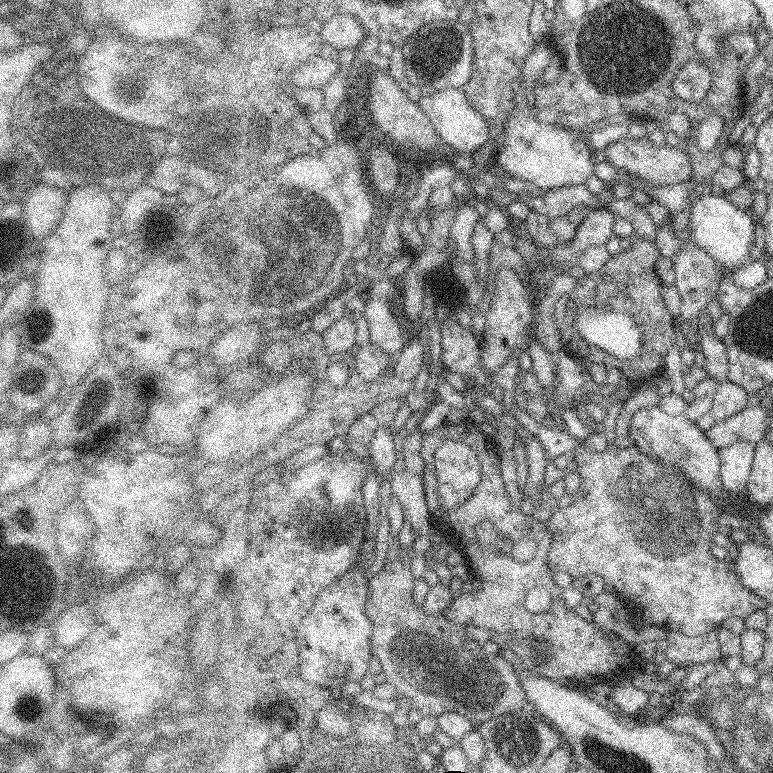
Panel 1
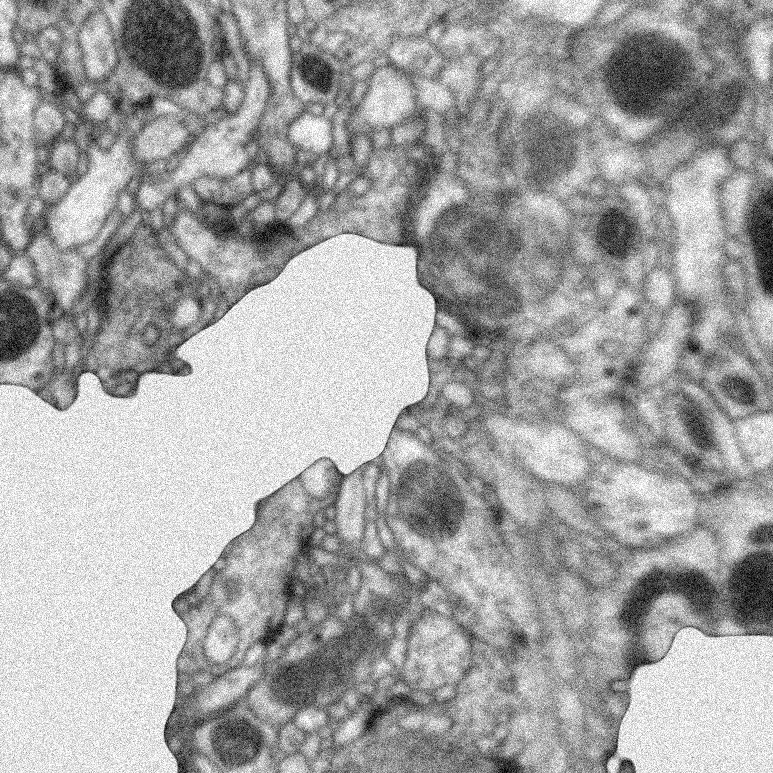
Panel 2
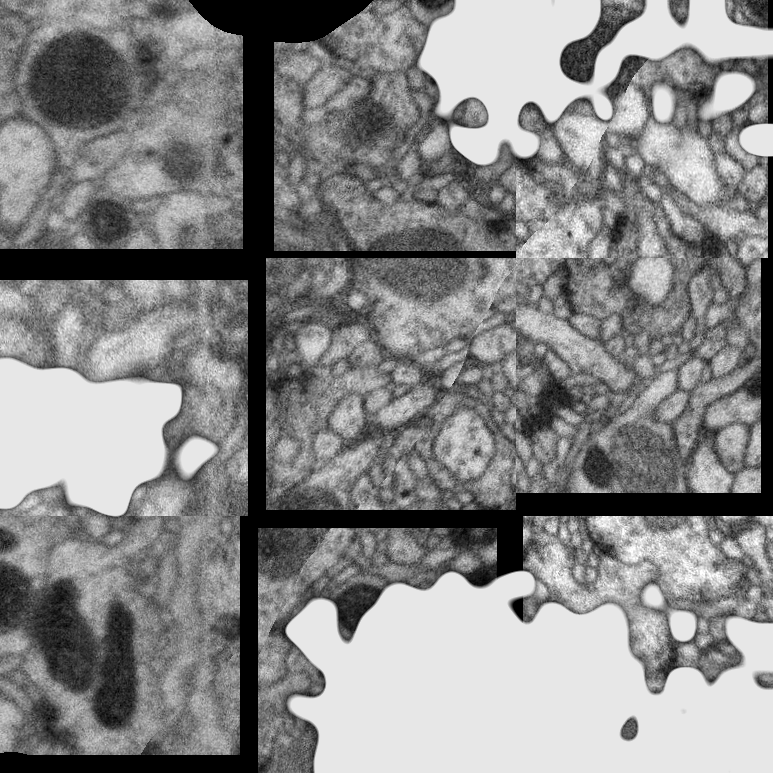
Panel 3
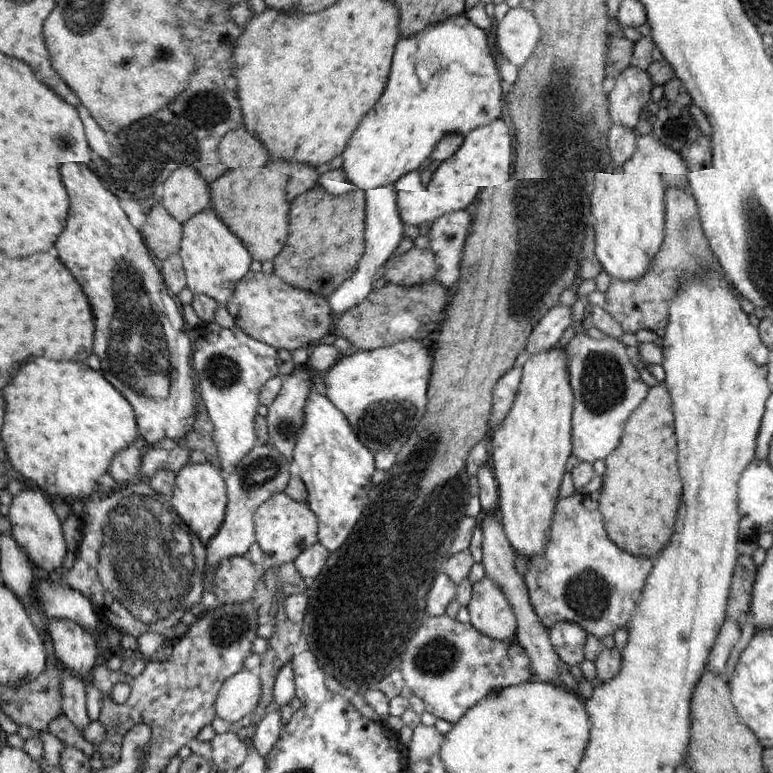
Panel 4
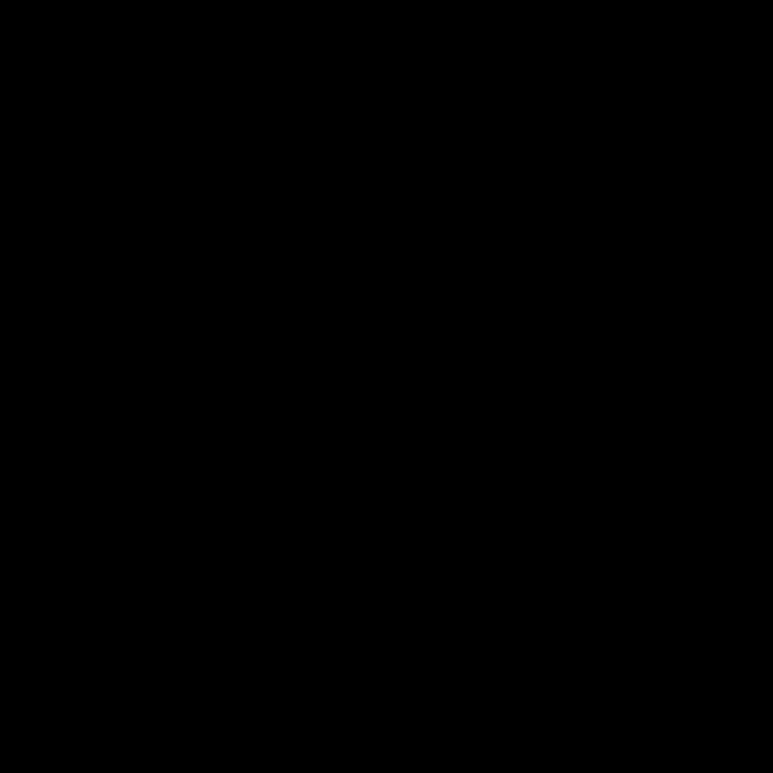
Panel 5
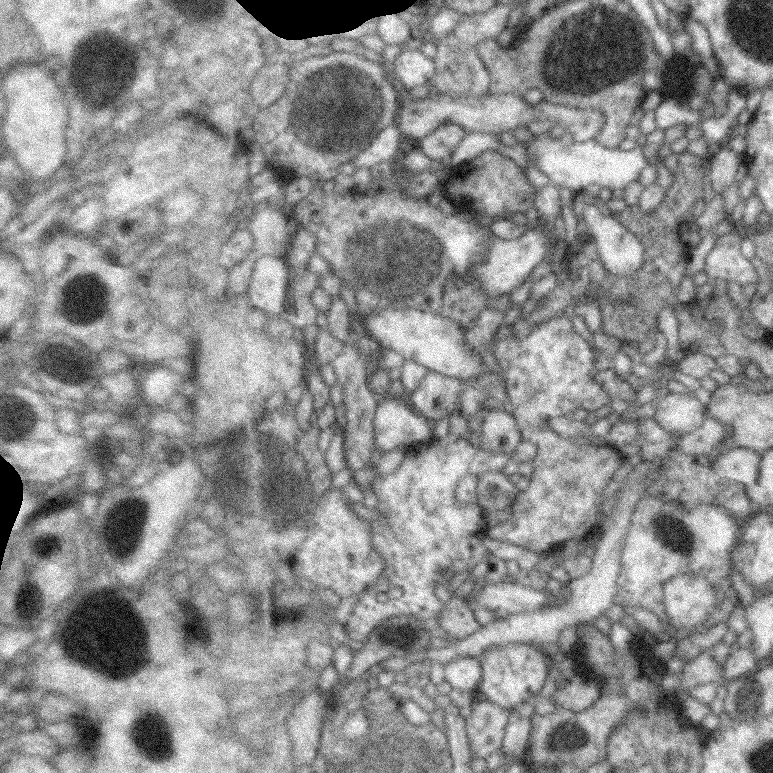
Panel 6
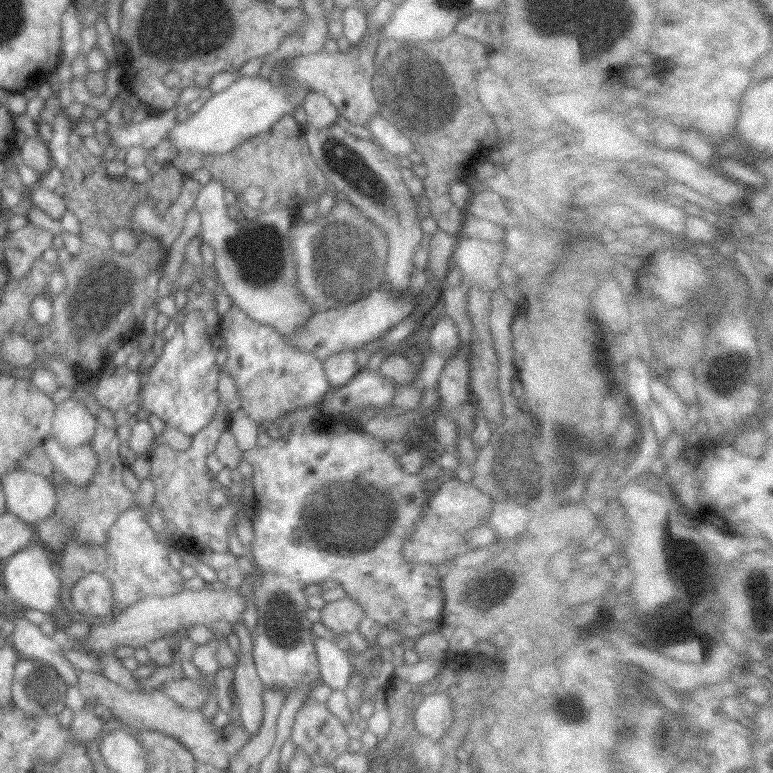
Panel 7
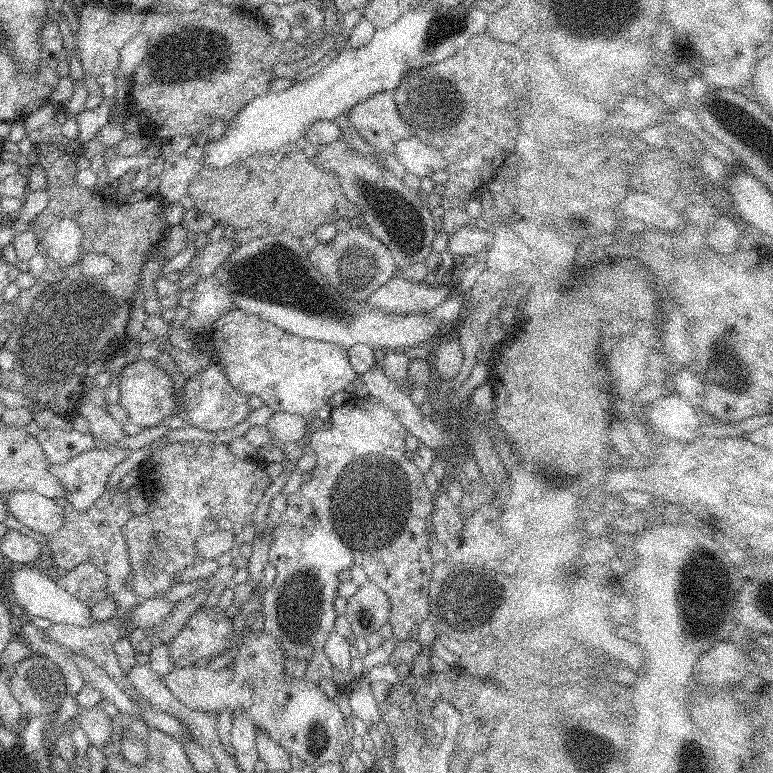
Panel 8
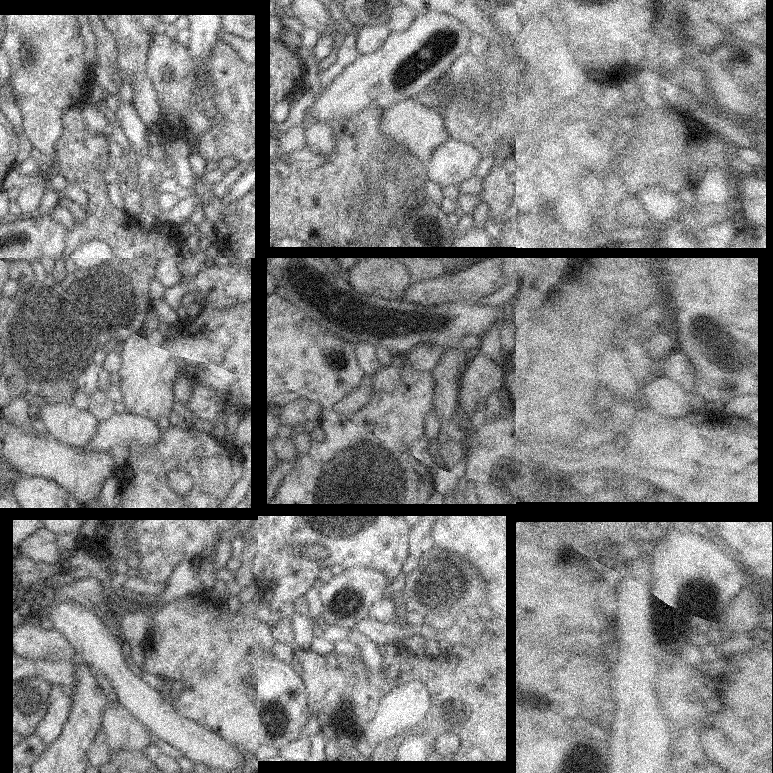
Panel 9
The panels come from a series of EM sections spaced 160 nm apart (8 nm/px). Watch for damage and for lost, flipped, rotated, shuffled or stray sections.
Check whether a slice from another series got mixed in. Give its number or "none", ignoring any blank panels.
4

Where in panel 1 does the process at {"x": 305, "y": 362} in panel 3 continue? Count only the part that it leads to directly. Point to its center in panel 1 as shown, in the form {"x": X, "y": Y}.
{"x": 341, "y": 338}

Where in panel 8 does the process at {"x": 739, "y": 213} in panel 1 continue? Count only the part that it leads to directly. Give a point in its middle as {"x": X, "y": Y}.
{"x": 271, "y": 121}

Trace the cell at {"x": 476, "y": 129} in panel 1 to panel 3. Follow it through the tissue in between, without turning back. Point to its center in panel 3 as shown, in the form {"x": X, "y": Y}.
{"x": 439, "y": 141}

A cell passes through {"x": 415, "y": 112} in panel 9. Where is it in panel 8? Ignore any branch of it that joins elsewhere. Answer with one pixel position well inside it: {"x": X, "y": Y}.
{"x": 377, "y": 120}

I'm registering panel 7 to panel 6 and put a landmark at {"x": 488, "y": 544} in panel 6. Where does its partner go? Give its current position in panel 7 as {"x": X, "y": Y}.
{"x": 263, "y": 539}

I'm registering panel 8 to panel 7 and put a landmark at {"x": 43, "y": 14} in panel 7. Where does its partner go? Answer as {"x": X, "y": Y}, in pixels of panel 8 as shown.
{"x": 42, "y": 51}

